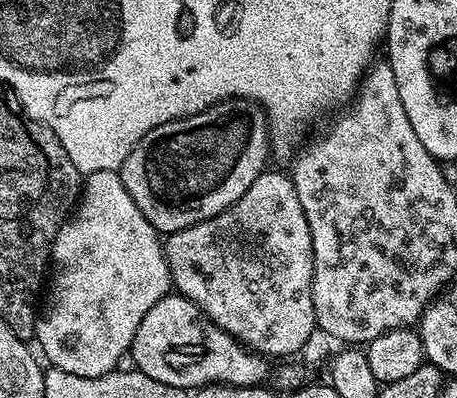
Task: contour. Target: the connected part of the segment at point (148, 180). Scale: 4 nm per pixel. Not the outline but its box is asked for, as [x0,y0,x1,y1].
[119,97,271,235]

